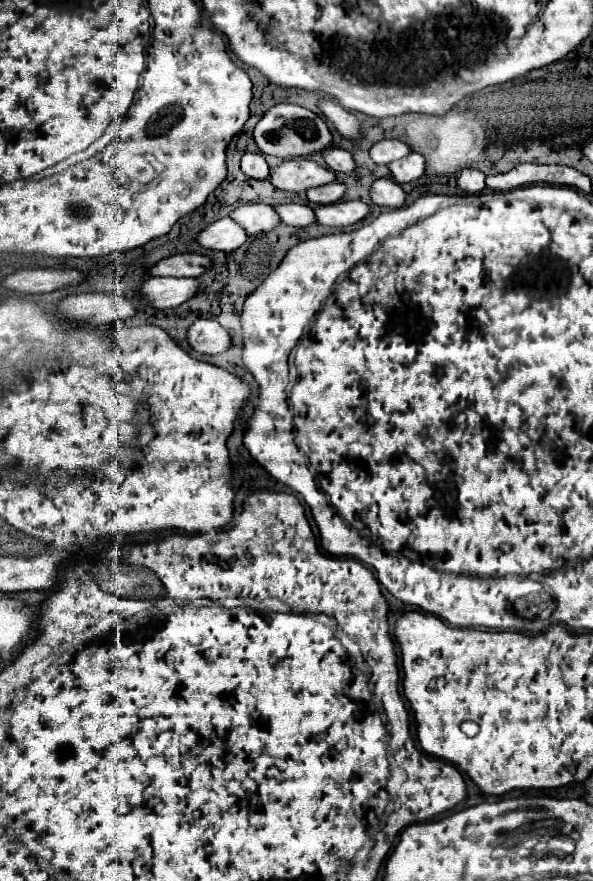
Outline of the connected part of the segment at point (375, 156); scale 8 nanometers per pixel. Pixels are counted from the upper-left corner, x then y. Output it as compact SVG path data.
M381 140L381 142L373 144L373 148L369 150L371 160L375 164L391 164L395 160L407 158L411 152L413 152L411 146L407 146L401 140Z

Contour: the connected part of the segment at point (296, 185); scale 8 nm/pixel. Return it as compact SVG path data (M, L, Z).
M285 160L283 164L271 168L269 182L279 190L305 194L309 188L335 182L335 174L313 160Z

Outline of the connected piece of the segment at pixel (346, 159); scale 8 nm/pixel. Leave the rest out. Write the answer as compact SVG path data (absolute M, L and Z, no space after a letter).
M331 148L331 150L323 152L323 158L325 158L327 166L329 166L333 172L349 174L349 172L353 172L353 170L357 168L353 156L351 156L347 150L341 150L341 148Z

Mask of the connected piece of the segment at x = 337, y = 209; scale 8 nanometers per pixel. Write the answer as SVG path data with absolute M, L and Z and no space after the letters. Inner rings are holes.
M335 202L329 206L317 206L315 216L317 222L323 226L335 226L335 228L345 228L351 226L365 216L369 216L371 208L365 202Z

